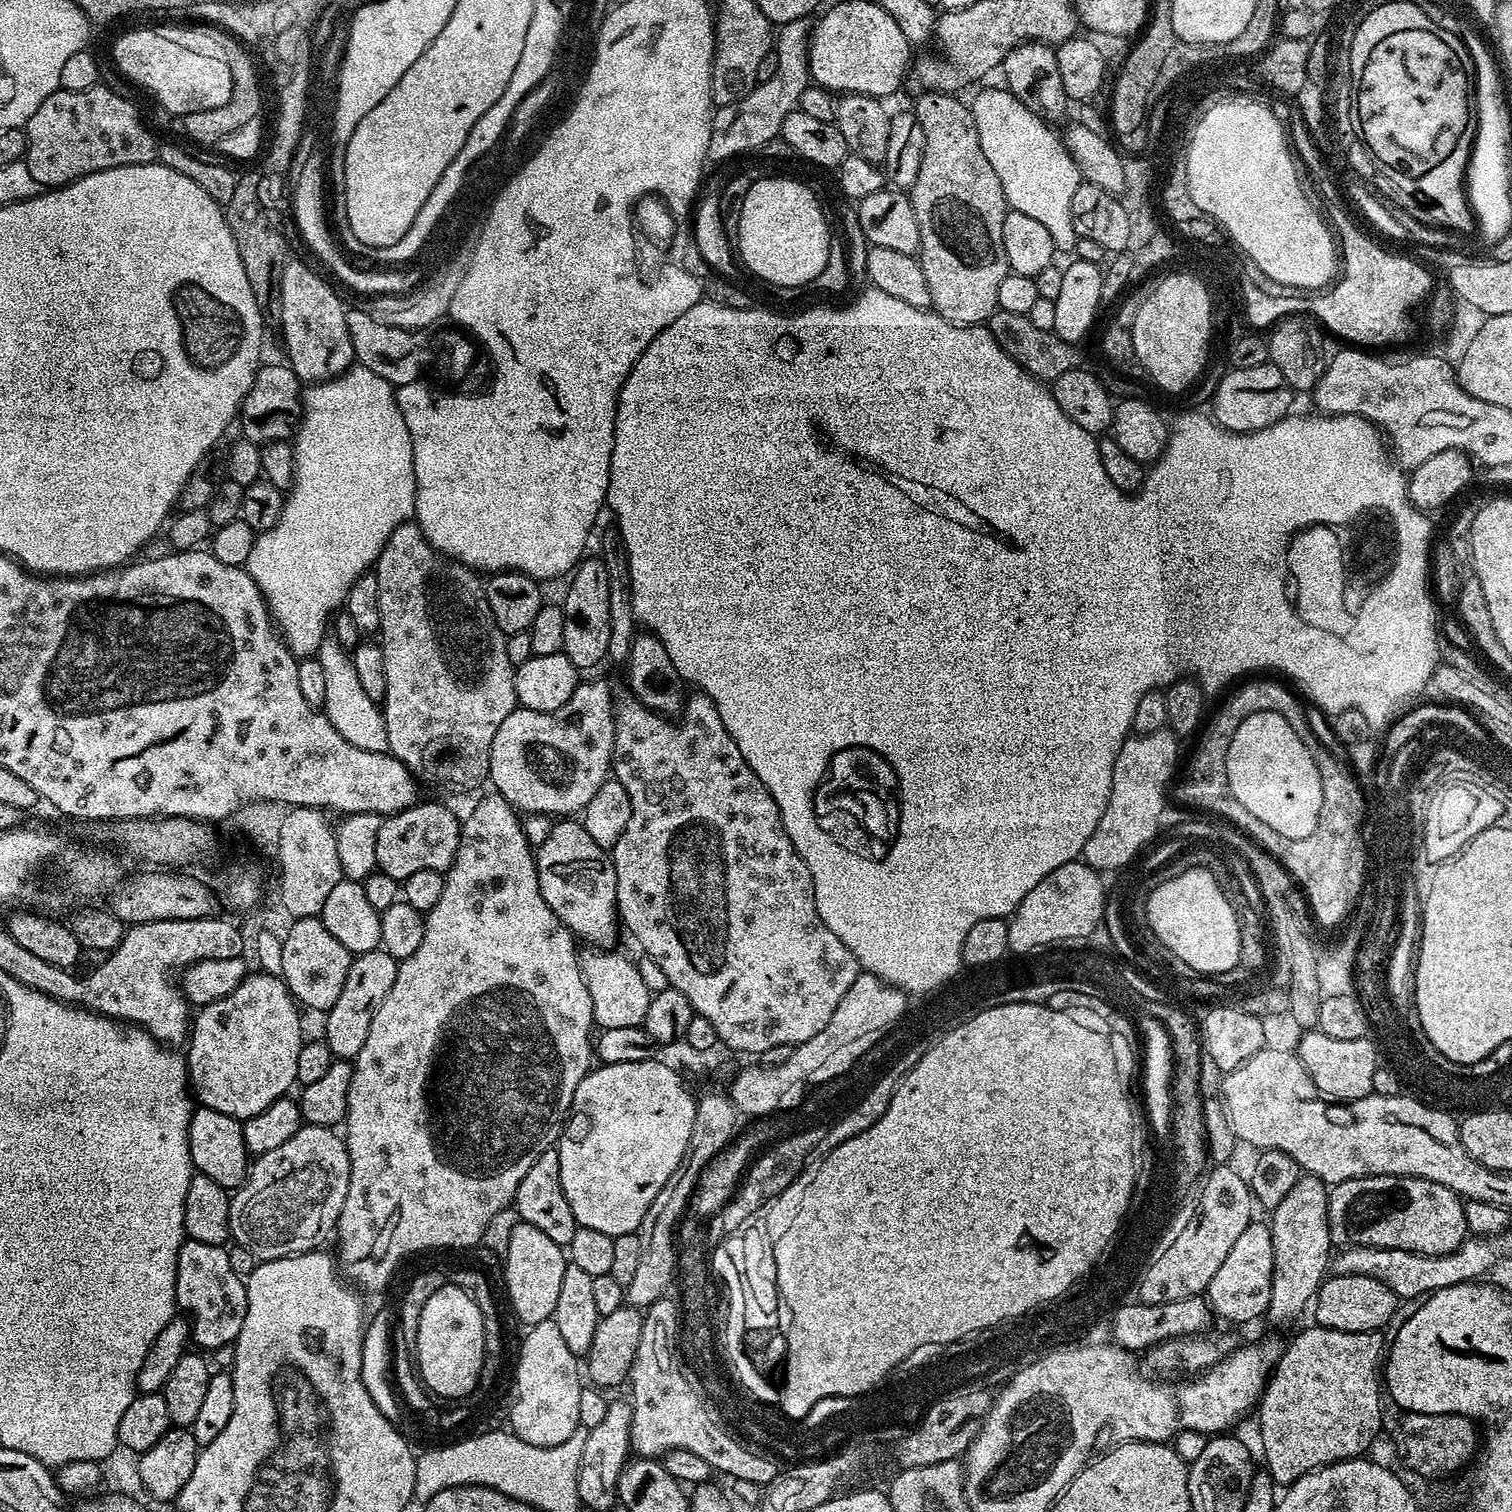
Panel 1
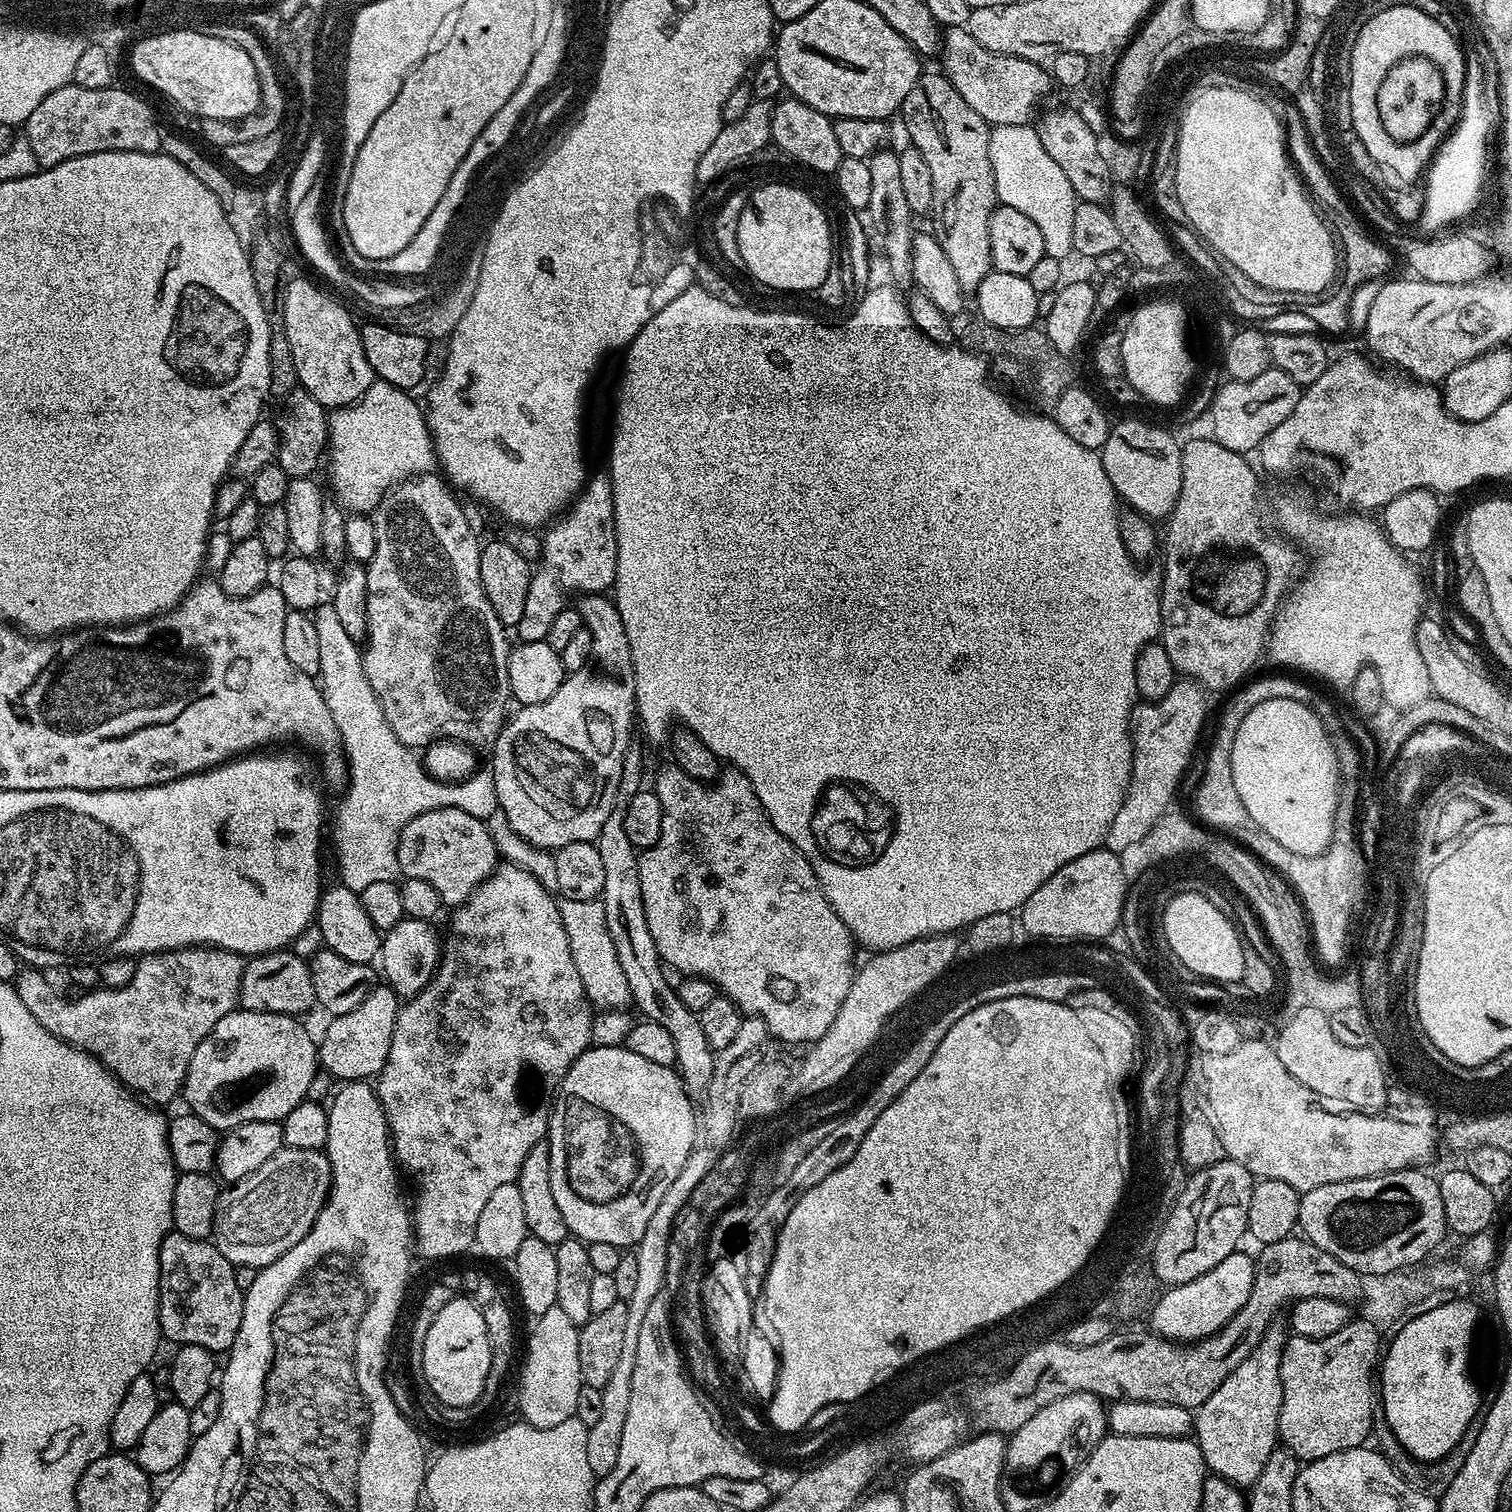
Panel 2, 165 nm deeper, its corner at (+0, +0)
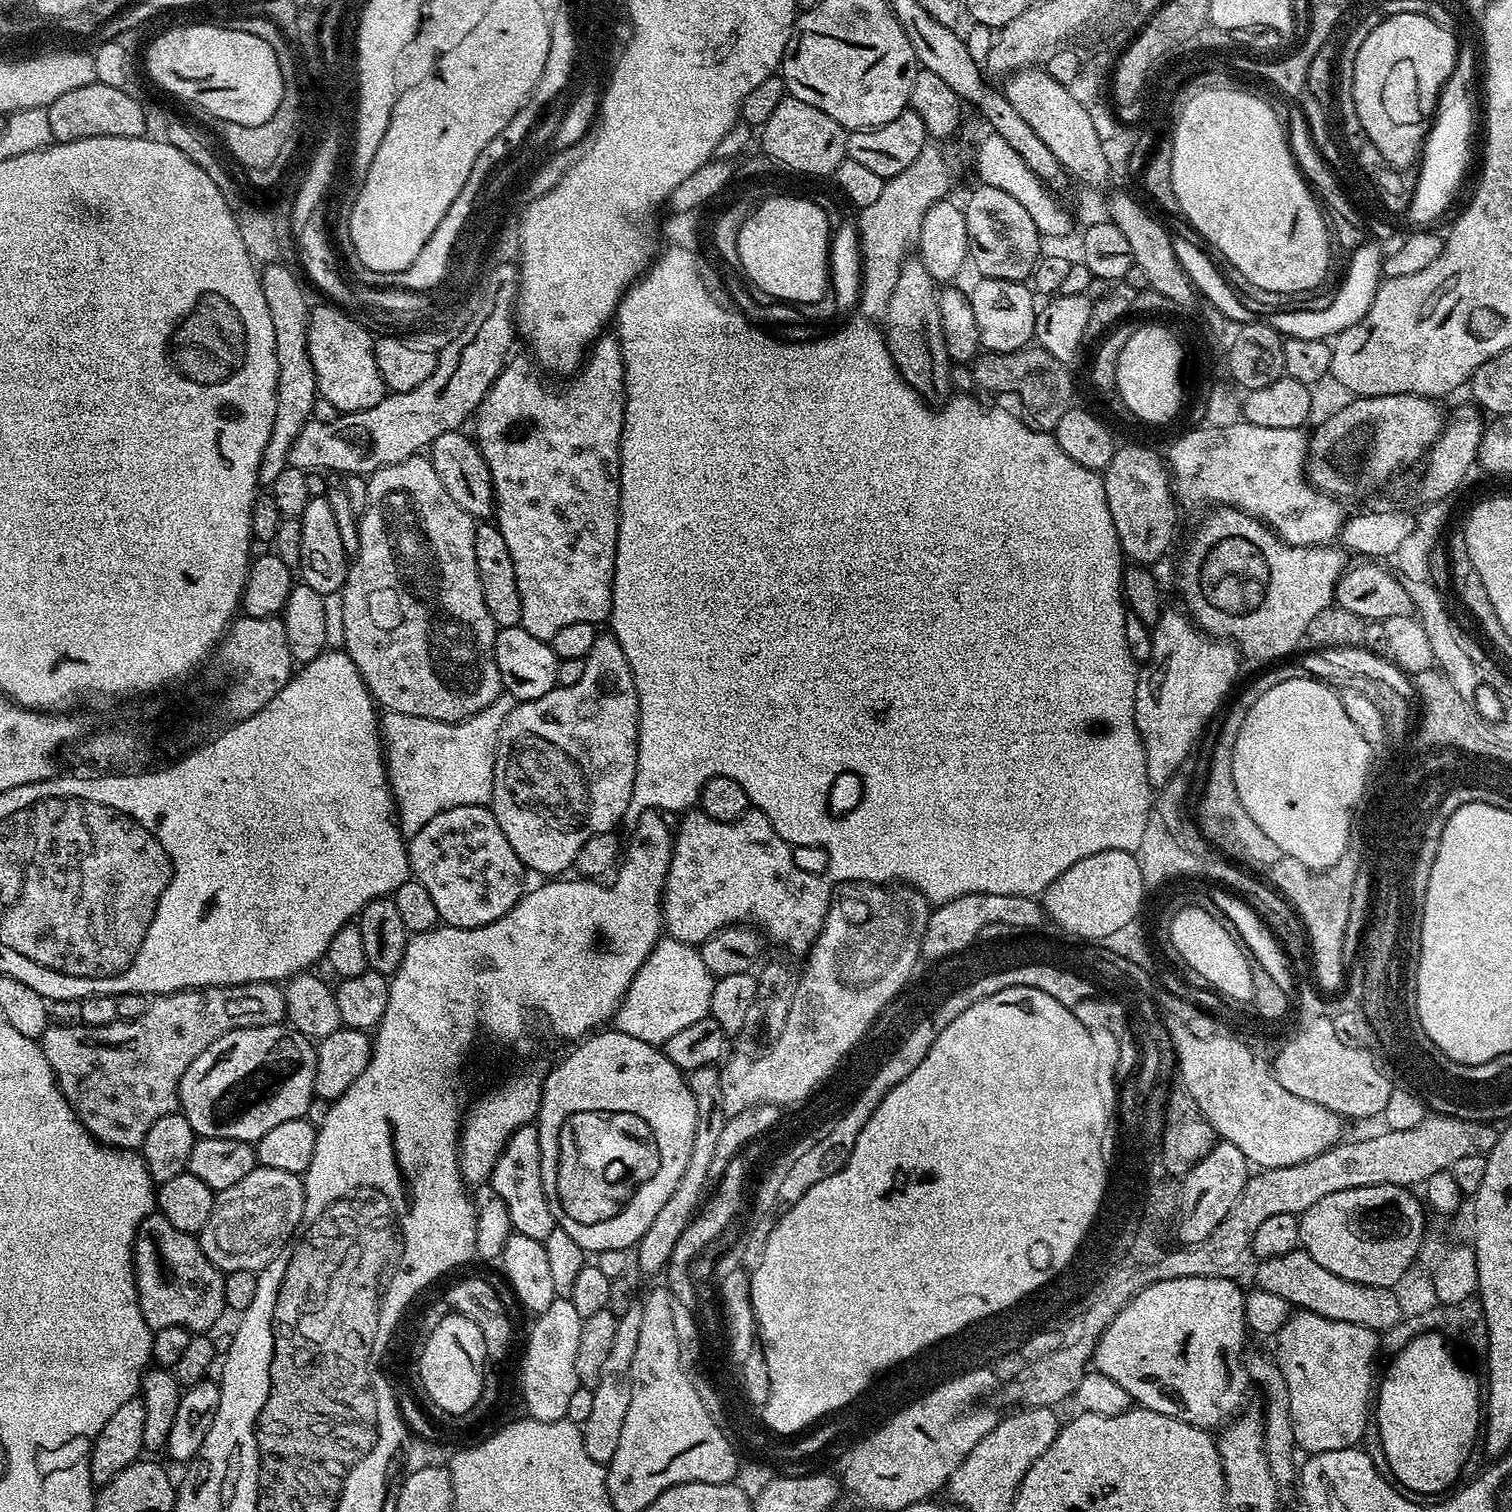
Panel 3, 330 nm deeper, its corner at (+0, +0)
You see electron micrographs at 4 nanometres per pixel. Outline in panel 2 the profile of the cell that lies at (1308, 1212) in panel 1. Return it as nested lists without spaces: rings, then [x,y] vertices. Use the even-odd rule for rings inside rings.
[[[1279,1326],[1269,1328],[1262,1342],[1234,1369],[1234,1374],[1194,1412],[1194,1439],[1202,1450],[1207,1471],[1241,1490],[1262,1474],[1266,1458],[1278,1447],[1282,1406],[1280,1363],[1285,1343],[1286,1332]]]

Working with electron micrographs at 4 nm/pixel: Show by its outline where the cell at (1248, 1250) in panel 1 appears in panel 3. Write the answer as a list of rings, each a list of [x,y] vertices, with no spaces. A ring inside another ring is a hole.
[[[1174,1278],[1170,1282],[1158,1282],[1146,1286],[1116,1315],[1114,1322],[1110,1322],[1110,1326],[1106,1326],[1106,1330],[1100,1335],[1100,1340],[1096,1343],[1094,1357],[1095,1371],[1101,1372],[1106,1378],[1112,1378],[1118,1386],[1122,1386],[1122,1390],[1126,1390],[1128,1397],[1141,1408],[1149,1408],[1158,1414],[1166,1414],[1170,1418],[1205,1430],[1216,1430],[1227,1425],[1229,1421],[1240,1415],[1245,1407],[1244,1399],[1248,1396],[1248,1388],[1250,1389],[1248,1371],[1244,1369],[1246,1351],[1246,1343],[1244,1344],[1244,1332],[1246,1333],[1244,1298],[1246,1292],[1245,1289],[1240,1289],[1236,1283],[1235,1279],[1227,1280],[1226,1278]]]

